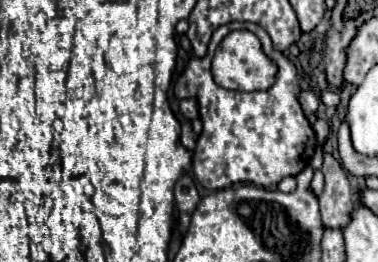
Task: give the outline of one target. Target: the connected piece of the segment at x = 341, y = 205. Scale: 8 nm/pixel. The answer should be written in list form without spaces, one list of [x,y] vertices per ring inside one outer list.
[[[323,152],[321,172],[325,176],[325,190],[319,196],[323,226],[343,228],[345,222],[349,222],[349,212],[353,210],[355,204],[349,180],[341,164],[329,152]]]

